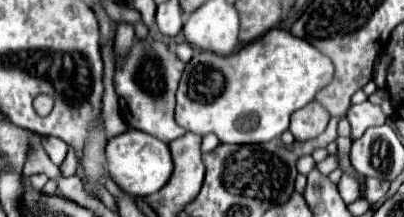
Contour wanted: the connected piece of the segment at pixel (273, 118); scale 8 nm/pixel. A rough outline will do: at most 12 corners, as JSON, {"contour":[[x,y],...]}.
{"contour":[[270,29],[196,51],[176,123],[264,143],[332,79],[308,41]]}

